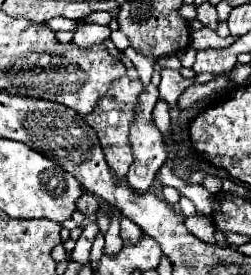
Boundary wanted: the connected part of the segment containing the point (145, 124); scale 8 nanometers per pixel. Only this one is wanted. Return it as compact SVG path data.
M149 84L141 96L139 96L139 104L137 110L139 114L133 120L131 126L131 146L133 146L133 166L129 168L127 174L127 184L131 186L131 190L135 190L137 194L145 194L149 192L153 180L155 180L155 172L161 168L161 164L167 158L167 148L163 142L161 132L155 128L151 112L157 104L159 98L159 90L157 86Z

